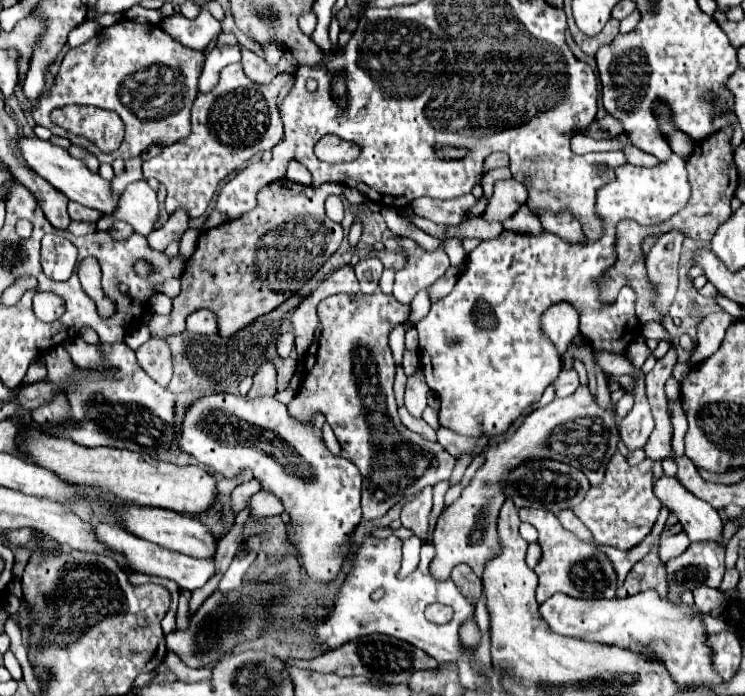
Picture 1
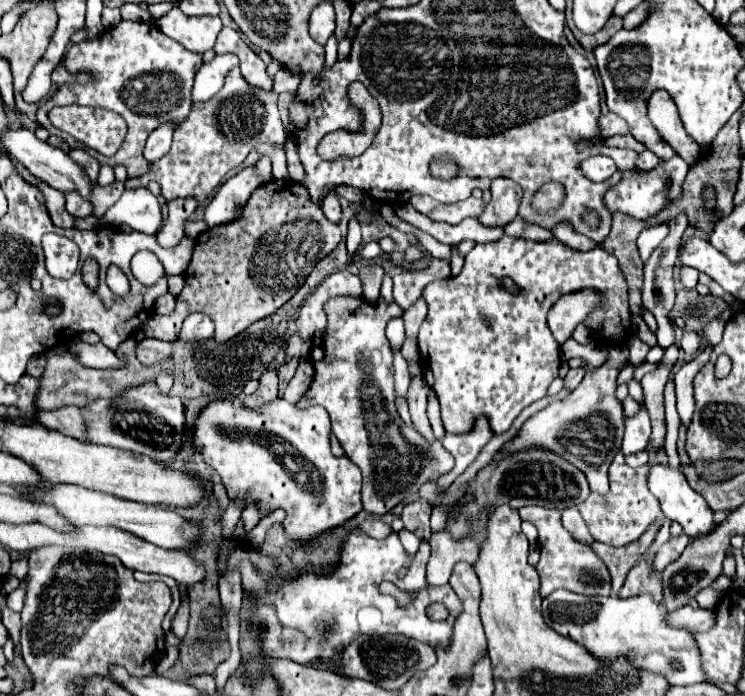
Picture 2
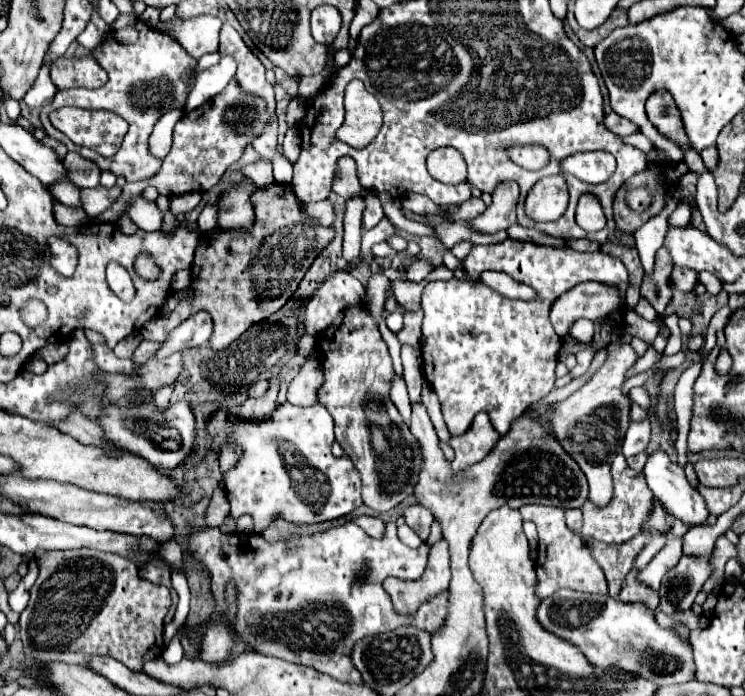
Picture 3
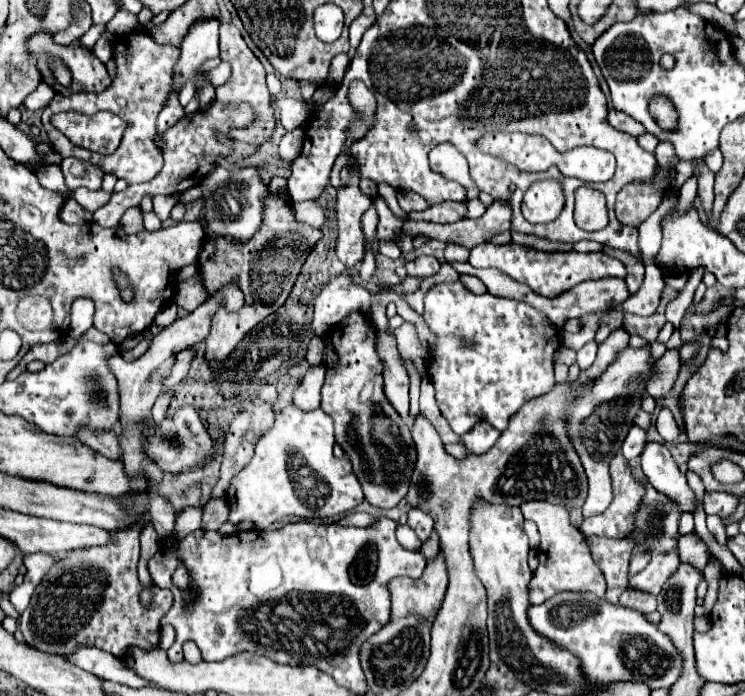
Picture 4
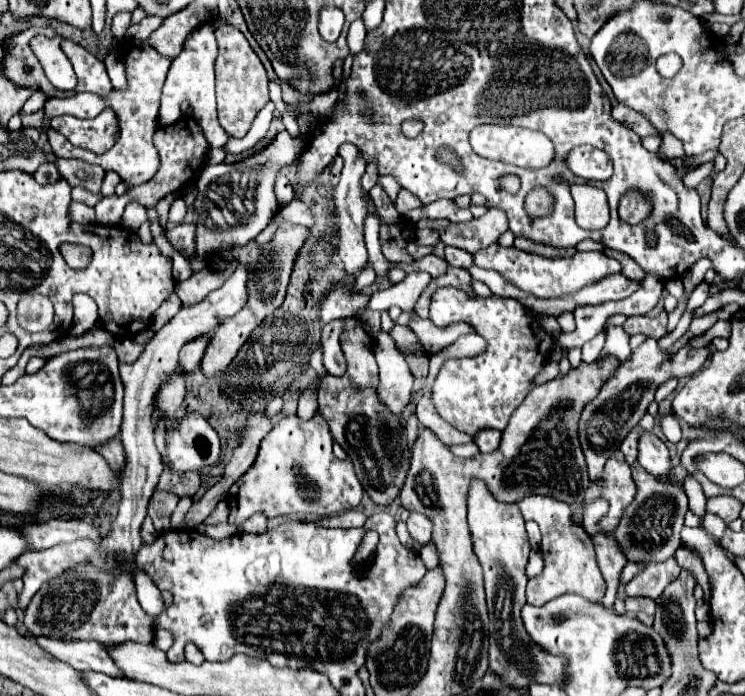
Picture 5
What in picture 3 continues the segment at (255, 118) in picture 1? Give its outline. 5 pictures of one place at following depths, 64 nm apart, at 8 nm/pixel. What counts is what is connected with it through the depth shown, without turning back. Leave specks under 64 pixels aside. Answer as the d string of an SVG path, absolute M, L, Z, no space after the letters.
M232 78L230 84L224 88L224 92L220 92L218 96L210 98L196 110L190 110L182 116L182 120L174 128L172 150L162 160L160 172L156 172L152 180L144 180L140 184L124 184L122 196L112 204L112 208L102 212L96 218L96 222L102 224L116 222L118 214L128 206L128 200L140 196L146 186L156 186L162 196L180 196L188 192L206 194L212 186L220 182L228 166L240 160L246 146L250 146L252 140L262 134L268 122L270 122L270 112L266 108L266 100L260 100L258 96L248 96L248 92L240 92L236 78Z

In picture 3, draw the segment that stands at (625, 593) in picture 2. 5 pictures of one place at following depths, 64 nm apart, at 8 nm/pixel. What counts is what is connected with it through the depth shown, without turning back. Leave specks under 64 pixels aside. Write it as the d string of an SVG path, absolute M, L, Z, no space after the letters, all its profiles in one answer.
M634 568L632 572L628 572L628 580L624 580L624 588L618 594L618 600L622 602L646 602L652 610L658 608L658 592L648 588L646 584L640 584L640 580L636 580L638 570Z

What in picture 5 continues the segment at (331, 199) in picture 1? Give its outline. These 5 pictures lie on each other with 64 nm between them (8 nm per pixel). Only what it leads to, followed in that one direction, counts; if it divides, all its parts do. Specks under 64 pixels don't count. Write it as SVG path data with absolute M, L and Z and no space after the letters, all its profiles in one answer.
M292 200L288 206L284 206L282 214L278 216L280 220L288 220L288 222L294 222L294 224L302 224L306 228L312 228L314 226L314 216L310 212L310 208L302 202L302 200Z

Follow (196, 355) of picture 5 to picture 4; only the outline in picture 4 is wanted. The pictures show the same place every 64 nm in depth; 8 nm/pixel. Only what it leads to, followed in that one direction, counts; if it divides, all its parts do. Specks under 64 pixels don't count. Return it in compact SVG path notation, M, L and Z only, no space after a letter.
M184 350L184 352L180 352L180 354L176 356L176 362L174 362L174 368L172 368L170 376L166 376L164 382L162 382L164 388L170 388L170 386L178 384L182 378L186 378L188 368L190 368L190 362L192 362L192 356L194 356L192 350Z

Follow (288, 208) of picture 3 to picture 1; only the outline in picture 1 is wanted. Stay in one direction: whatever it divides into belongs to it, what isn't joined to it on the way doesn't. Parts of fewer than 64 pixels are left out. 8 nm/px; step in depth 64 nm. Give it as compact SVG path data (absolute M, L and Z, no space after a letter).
M282 178L278 182L268 184L264 190L260 190L258 208L250 210L248 214L240 216L234 222L222 224L212 230L204 230L198 238L196 254L186 274L180 278L182 292L172 300L172 312L168 316L154 314L148 324L152 336L164 338L170 334L183 332L188 314L192 314L198 308L208 308L216 312L218 332L220 336L226 338L242 330L250 322L254 322L258 316L268 314L270 310L280 306L290 296L294 296L324 266L324 262L338 250L344 238L342 226L332 222L324 212L324 200L330 194L342 194L342 192L344 192L344 186L336 182L326 182L320 188L310 188L310 186L300 186L296 182L290 182L288 178Z

